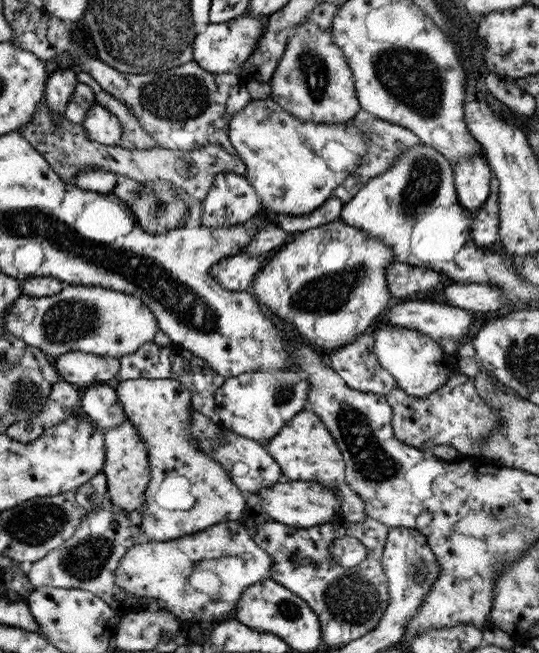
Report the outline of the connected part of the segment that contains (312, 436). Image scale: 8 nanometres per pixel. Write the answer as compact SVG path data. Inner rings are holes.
M313 411L297 412L264 446L269 456L273 456L273 460L279 464L281 474L289 480L313 480L336 493L340 498L341 520L353 523L361 522L367 517L362 500L343 480L345 465L333 437Z

